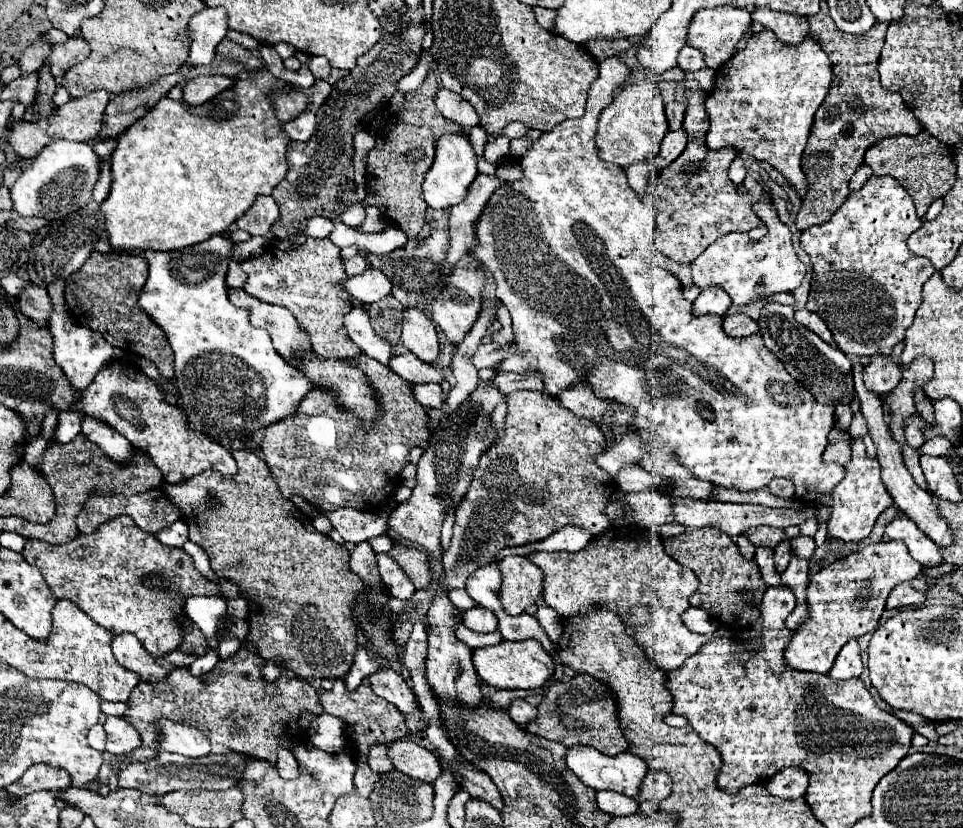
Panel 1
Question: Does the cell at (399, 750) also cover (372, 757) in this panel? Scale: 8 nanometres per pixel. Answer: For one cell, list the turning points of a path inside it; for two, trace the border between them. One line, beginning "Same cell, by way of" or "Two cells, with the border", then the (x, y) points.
Two cells, with the border (387, 746), (387, 754), (389, 755), (391, 762), (393, 763), (394, 769)

